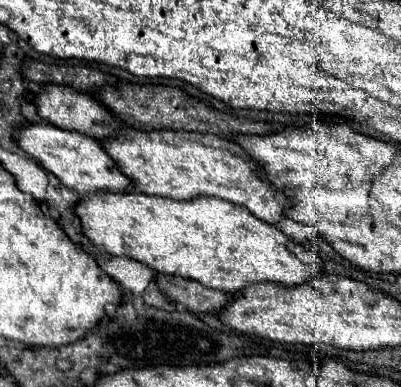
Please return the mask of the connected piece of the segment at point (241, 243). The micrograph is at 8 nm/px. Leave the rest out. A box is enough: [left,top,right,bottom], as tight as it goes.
[75,192,325,292]

